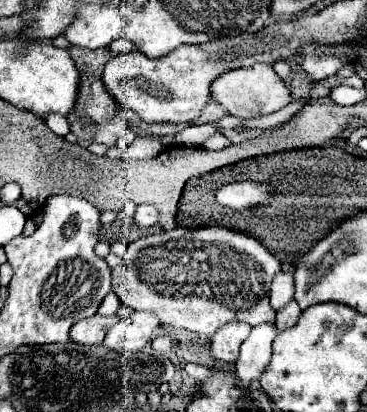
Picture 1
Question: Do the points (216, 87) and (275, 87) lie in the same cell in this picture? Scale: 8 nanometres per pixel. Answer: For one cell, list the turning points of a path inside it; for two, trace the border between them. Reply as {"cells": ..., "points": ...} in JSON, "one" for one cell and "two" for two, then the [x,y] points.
{"cells":"one","points":[[245,92]]}

